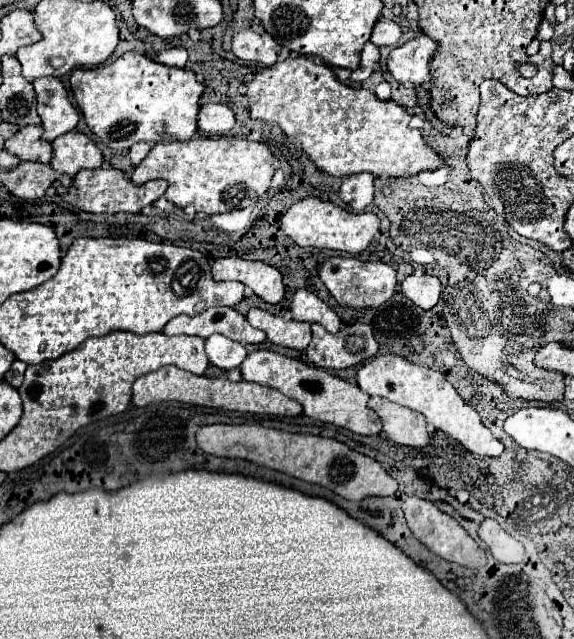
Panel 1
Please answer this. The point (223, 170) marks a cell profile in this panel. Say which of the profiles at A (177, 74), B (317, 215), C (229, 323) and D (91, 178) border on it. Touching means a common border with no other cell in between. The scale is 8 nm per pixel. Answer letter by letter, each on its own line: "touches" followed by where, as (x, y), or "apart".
A: touches (173, 140)
B: apart
C: apart
D: touches (148, 181)

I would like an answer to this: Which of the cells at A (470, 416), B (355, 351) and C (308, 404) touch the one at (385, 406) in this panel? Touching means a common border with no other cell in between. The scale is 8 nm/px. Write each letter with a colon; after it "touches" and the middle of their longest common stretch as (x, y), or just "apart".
A: touches (402, 405)
B: apart
C: touches (376, 414)

